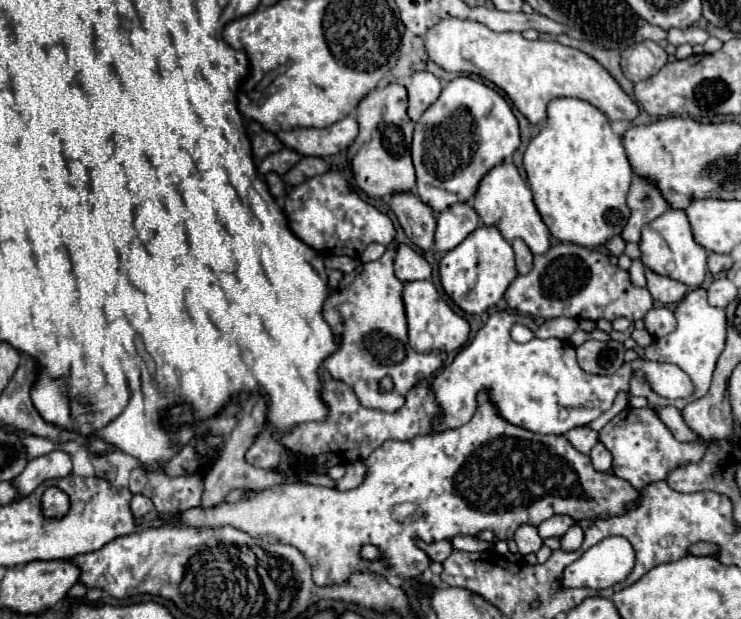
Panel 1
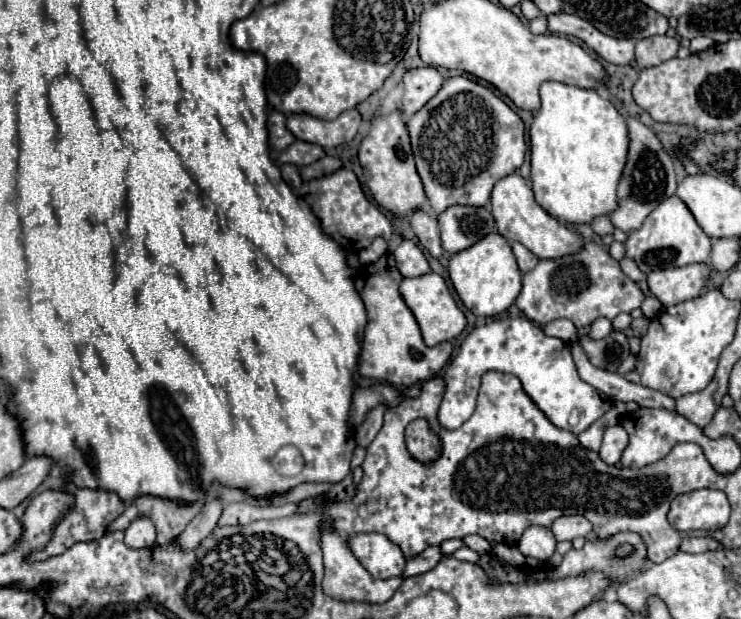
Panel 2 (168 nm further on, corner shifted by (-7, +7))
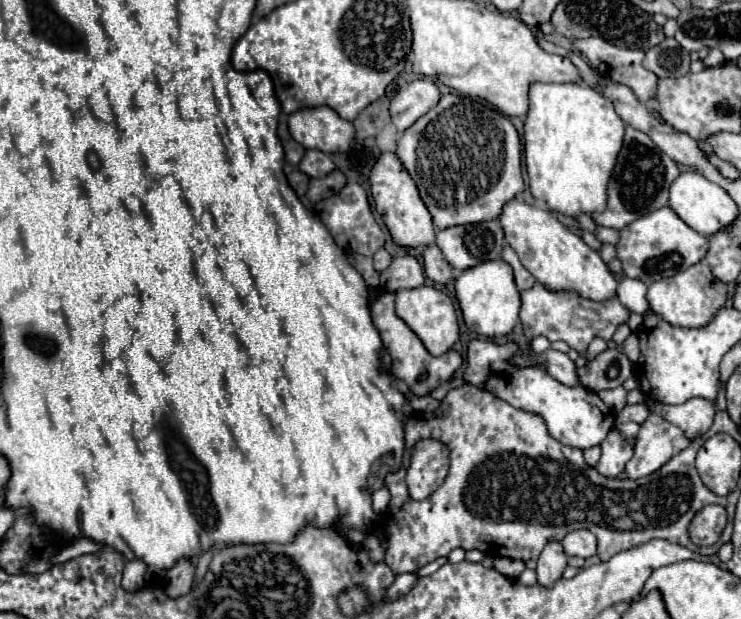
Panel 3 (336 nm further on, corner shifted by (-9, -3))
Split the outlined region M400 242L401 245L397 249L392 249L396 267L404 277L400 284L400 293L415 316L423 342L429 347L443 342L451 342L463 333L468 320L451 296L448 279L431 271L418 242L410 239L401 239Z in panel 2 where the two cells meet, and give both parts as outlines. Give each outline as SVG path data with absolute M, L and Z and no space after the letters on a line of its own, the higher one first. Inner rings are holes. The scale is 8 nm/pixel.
M401 239L401 245L393 248L396 267L404 278L414 278L432 272L431 267L423 255L418 242L410 239Z
M427 273L414 278L404 278L400 284L400 293L415 316L423 342L429 347L458 338L467 327L465 314L455 303L449 290L449 281L438 273Z

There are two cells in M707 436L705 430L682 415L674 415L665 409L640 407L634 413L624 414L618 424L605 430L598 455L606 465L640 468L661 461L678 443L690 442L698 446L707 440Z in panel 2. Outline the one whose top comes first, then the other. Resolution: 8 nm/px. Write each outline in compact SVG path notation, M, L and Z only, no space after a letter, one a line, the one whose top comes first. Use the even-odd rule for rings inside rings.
M643 408L637 409L634 413L624 414L622 420L618 422L628 433L628 444L620 459L620 466L625 468L640 468L647 465L654 465L656 461L661 461L667 457L668 453L678 443L690 442L701 445L707 440L708 434L705 430L697 427L682 415L674 415L665 409Z
M619 424L609 426L609 428L605 430L598 455L606 465L618 466L620 464L621 455L627 444L628 433L625 432L623 426L619 426Z

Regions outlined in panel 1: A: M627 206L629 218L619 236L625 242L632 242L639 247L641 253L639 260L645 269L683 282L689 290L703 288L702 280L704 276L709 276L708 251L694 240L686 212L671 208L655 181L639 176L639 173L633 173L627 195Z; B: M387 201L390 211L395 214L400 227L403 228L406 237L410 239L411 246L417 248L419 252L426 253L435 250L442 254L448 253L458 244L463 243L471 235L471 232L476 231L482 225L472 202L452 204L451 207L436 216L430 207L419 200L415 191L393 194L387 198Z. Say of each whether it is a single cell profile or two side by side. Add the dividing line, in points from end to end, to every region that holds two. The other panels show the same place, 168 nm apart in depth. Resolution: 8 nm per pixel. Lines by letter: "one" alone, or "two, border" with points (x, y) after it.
A: two, border (670, 206), (640, 230), (639, 242), (636, 244)
B: two, border (436, 216), (434, 233), (434, 249)

